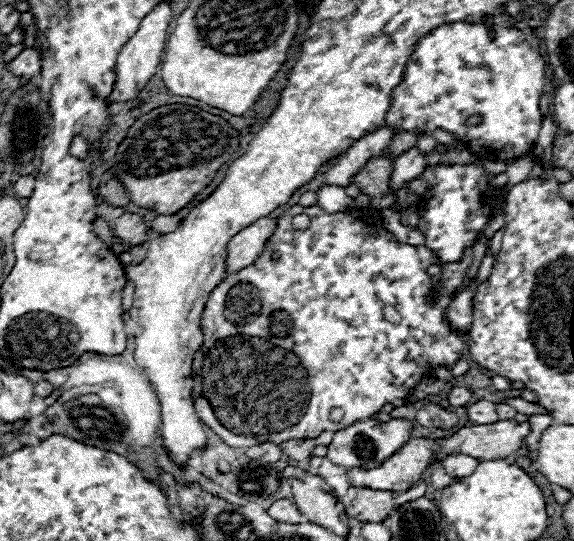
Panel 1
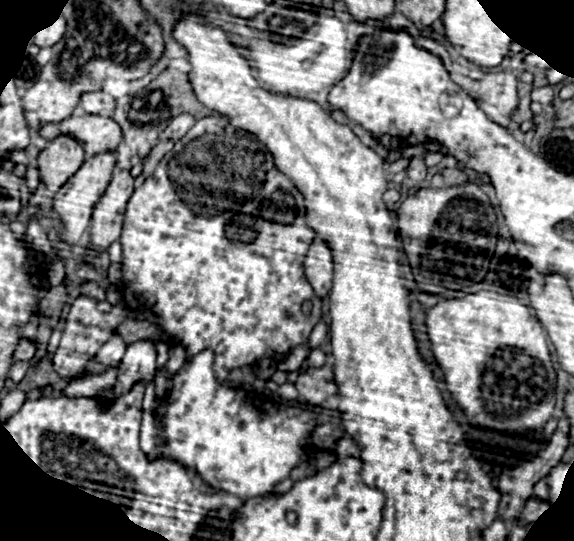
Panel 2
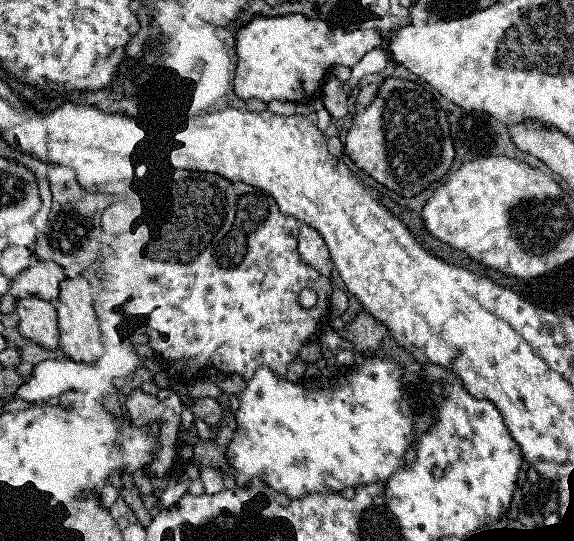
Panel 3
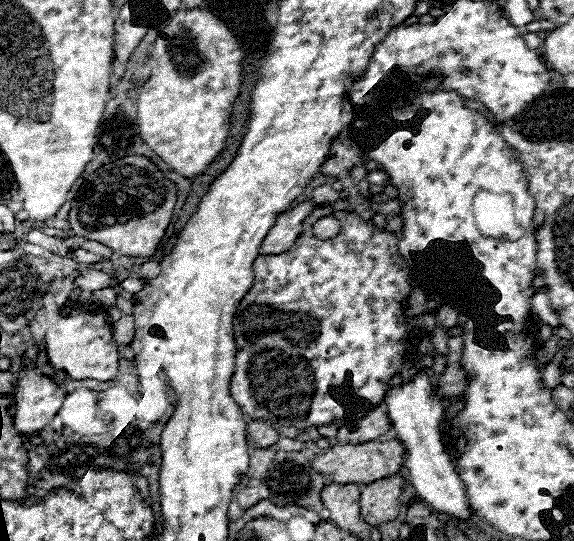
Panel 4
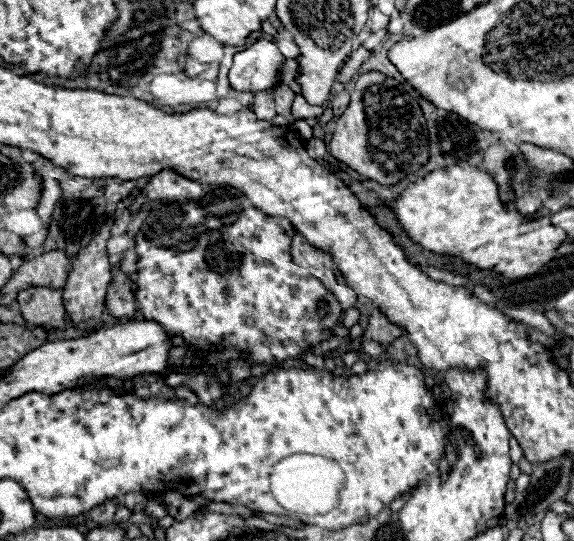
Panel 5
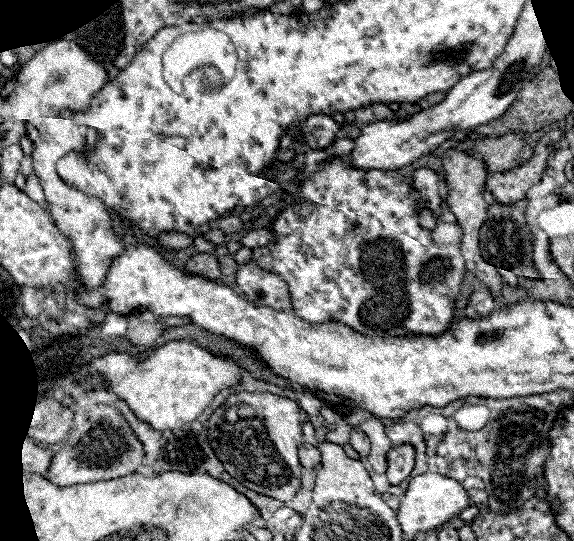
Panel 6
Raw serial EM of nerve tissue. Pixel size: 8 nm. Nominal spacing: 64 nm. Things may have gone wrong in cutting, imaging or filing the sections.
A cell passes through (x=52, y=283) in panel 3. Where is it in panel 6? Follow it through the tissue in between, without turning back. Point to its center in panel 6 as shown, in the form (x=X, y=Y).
(x=510, y=185)

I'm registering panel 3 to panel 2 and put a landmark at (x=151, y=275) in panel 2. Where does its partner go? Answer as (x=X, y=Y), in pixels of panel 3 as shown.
(x=177, y=346)

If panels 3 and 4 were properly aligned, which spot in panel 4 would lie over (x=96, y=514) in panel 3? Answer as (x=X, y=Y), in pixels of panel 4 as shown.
(x=573, y=398)

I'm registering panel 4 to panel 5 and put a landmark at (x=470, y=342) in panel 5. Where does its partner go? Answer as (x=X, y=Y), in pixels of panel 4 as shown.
(x=311, y=69)

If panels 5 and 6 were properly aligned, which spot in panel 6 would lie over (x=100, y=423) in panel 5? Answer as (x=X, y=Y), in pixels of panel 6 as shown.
(x=407, y=63)

